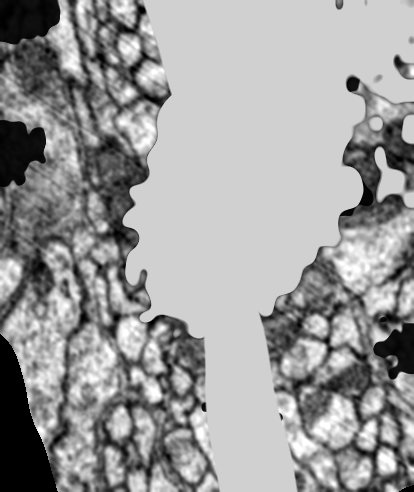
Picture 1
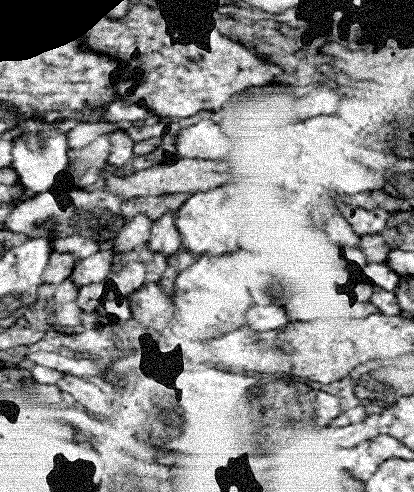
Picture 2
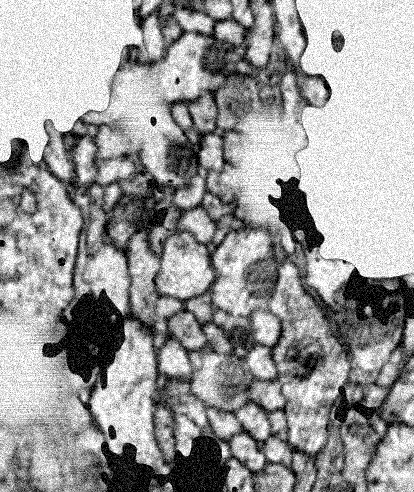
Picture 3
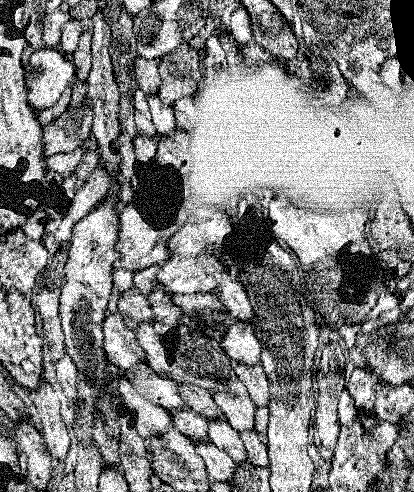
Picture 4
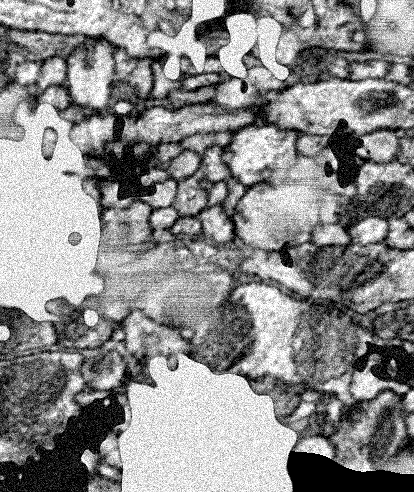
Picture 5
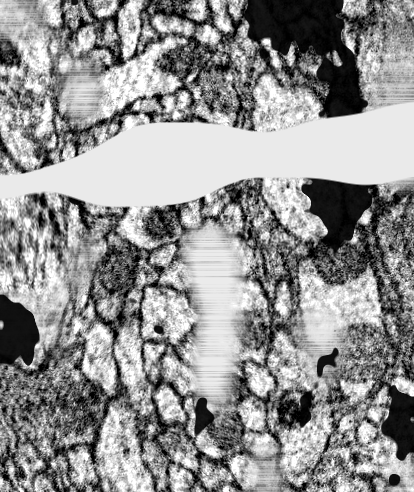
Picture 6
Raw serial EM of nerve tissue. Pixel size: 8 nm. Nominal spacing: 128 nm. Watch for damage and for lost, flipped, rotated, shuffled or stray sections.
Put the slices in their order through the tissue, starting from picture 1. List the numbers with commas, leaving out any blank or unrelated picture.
1, 6, 3, 2, 5, 4

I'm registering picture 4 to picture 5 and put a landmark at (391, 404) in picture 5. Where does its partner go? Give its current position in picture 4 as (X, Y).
(402, 357)

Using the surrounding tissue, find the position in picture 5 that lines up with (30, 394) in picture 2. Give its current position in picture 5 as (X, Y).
(78, 337)

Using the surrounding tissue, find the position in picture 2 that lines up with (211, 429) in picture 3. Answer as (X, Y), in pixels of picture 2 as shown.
(361, 251)

